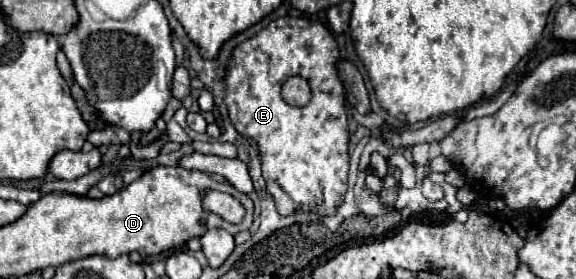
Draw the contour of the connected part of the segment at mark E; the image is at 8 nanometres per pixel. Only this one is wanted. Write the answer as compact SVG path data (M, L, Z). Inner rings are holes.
M285 16L271 22L255 38L237 46L231 56L227 76L227 96L225 96L229 118L241 136L253 138L257 142L263 164L263 176L267 180L267 192L271 192L277 210L281 214L297 212L303 206L319 206L317 208L319 214L333 214L337 204L341 204L343 194L347 192L349 132L343 102L343 86L335 70L337 60L339 60L339 48L331 32L321 22L313 22L305 16L299 18ZM289 76L303 76L309 80L313 88L313 98L305 108L289 106L281 98L281 84Z

